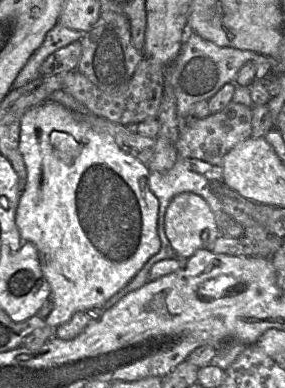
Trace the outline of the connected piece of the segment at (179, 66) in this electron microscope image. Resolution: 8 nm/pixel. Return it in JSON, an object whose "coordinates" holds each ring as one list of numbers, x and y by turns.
{"coordinates":[[191,32,181,51,171,65,171,84,176,98,176,112,182,124,193,104,209,100,225,84,234,83,240,68,248,61,254,61,256,52,232,47,220,47]]}

